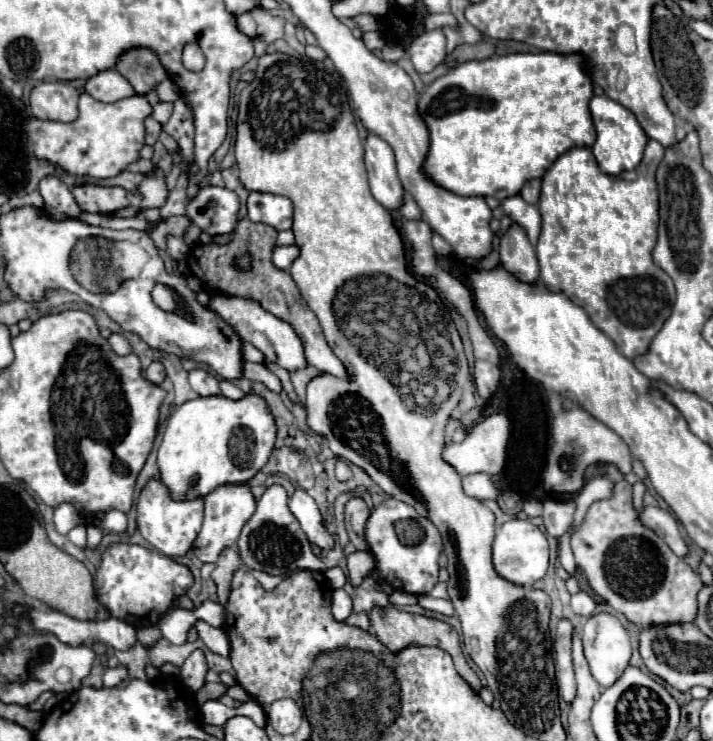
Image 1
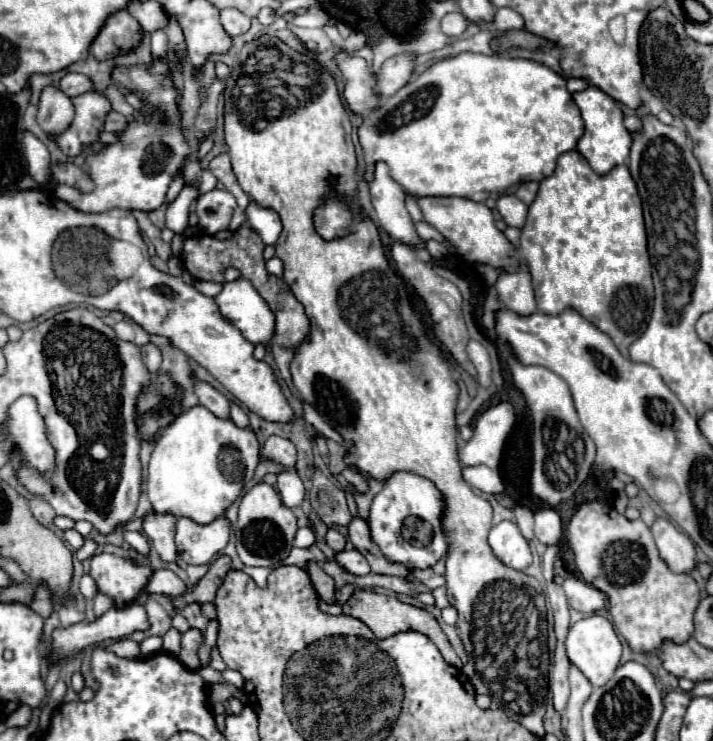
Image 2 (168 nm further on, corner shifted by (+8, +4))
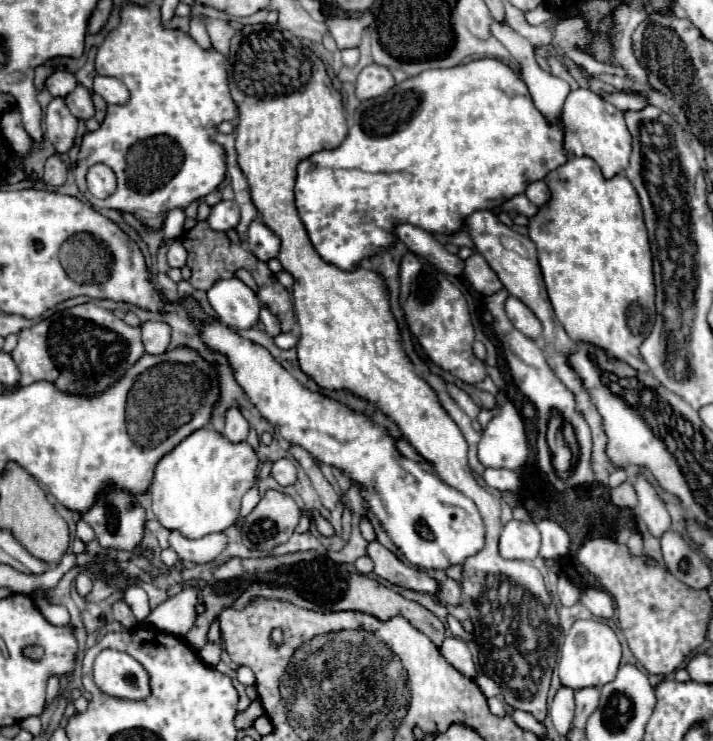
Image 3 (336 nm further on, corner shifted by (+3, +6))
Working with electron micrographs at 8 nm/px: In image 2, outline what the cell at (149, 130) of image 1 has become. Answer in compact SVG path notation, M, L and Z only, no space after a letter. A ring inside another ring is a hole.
M109 112L107 120L105 120L105 130L107 132L125 132L129 126L129 120L119 114L119 112Z

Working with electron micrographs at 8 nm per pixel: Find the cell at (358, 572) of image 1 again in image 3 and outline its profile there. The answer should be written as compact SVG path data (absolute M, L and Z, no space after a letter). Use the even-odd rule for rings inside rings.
M310 510L310 514L312 514L312 522L316 524L316 528L318 528L318 532L320 532L322 536L332 536L332 534L334 534L332 524L330 524L318 510Z

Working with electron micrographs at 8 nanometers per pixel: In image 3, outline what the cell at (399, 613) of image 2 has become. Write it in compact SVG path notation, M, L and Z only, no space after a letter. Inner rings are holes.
M312 550L308 552L294 552L294 554L284 554L284 556L262 556L262 558L232 558L226 564L222 564L220 568L214 570L212 574L212 582L206 584L202 588L202 604L204 604L204 612L198 614L196 626L192 626L192 630L186 634L188 644L194 650L200 650L206 646L206 634L208 628L212 624L214 618L218 618L218 614L232 606L242 590L246 590L246 586L250 586L252 582L258 584L266 584L270 588L278 588L278 586L286 586L286 588L294 588L302 598L314 602L318 608L322 608L322 598L326 598L326 612L336 612L336 610L358 610L358 612L366 612L372 616L378 616L380 620L388 620L392 616L404 616L414 628L418 628L422 634L426 634L436 646L442 644L444 636L444 624L424 606L420 606L418 602L410 602L404 596L400 596L398 592L394 592L392 588L364 576L364 574L356 574L356 572L346 572L344 566L332 562L328 556L316 554Z

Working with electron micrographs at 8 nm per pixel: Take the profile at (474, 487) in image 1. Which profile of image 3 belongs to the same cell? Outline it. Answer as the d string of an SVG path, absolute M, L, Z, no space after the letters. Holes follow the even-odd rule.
M486 468L482 474L484 482L490 488L498 488L498 490L510 490L510 492L518 492L522 482L520 476L512 470L496 470L496 468Z

